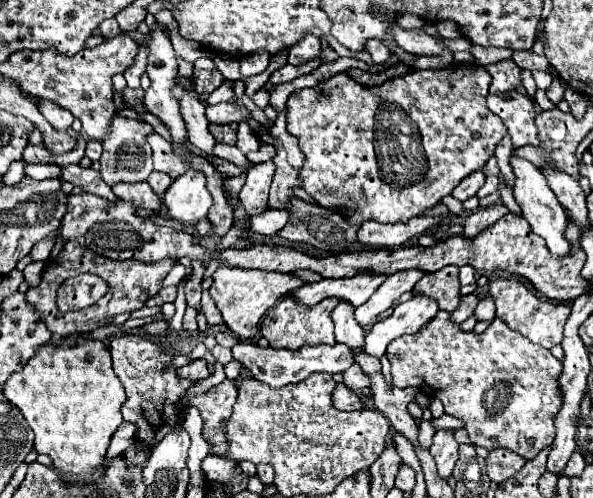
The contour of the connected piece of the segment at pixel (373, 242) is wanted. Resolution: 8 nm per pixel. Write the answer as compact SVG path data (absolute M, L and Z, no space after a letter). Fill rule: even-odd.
M414 217L410 219L406 225L404 223L392 223L392 225L384 225L378 221L366 221L360 229L358 229L358 243L370 249L378 249L378 247L398 247L402 243L406 243L410 237L424 233L426 229L430 229L434 223L438 223L442 217Z

